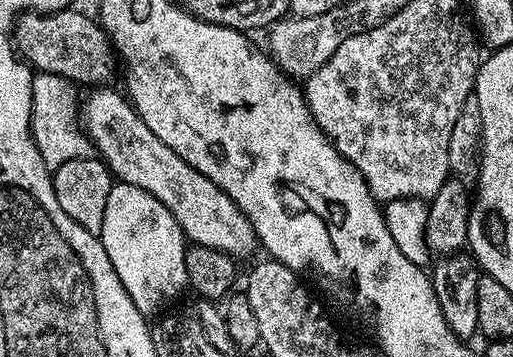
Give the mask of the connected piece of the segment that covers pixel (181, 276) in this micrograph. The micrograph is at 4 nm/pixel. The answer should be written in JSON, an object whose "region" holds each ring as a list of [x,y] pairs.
{"region":[[[126,182],[114,184],[107,196],[107,208],[103,211],[103,228],[99,237],[123,288],[127,288],[127,296],[131,296],[135,308],[139,308],[141,314],[160,315],[169,308],[164,306],[171,305],[184,290],[187,290],[189,277],[185,267],[185,233],[179,228],[175,216],[171,216],[167,208],[163,208],[163,204],[155,200],[155,196],[151,196],[151,192],[143,192],[143,188],[135,188]]]}

